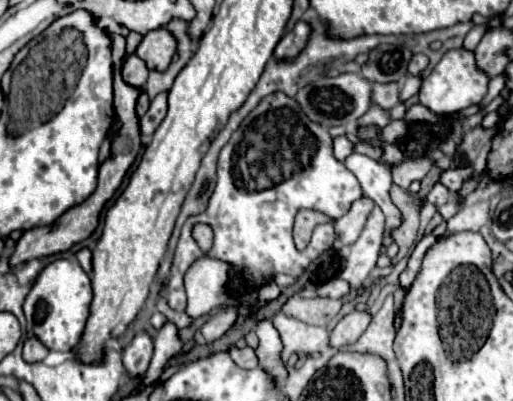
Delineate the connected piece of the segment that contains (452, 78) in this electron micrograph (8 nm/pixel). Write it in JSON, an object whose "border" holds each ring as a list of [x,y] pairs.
{"border":[[[463,48],[447,52],[441,62],[433,68],[431,76],[427,76],[419,90],[419,100],[423,106],[437,114],[453,114],[457,110],[463,110],[467,106],[479,104],[481,98],[487,94],[487,82],[489,78],[483,78],[479,70],[475,70],[475,58],[471,58],[473,52],[467,52]]]}

